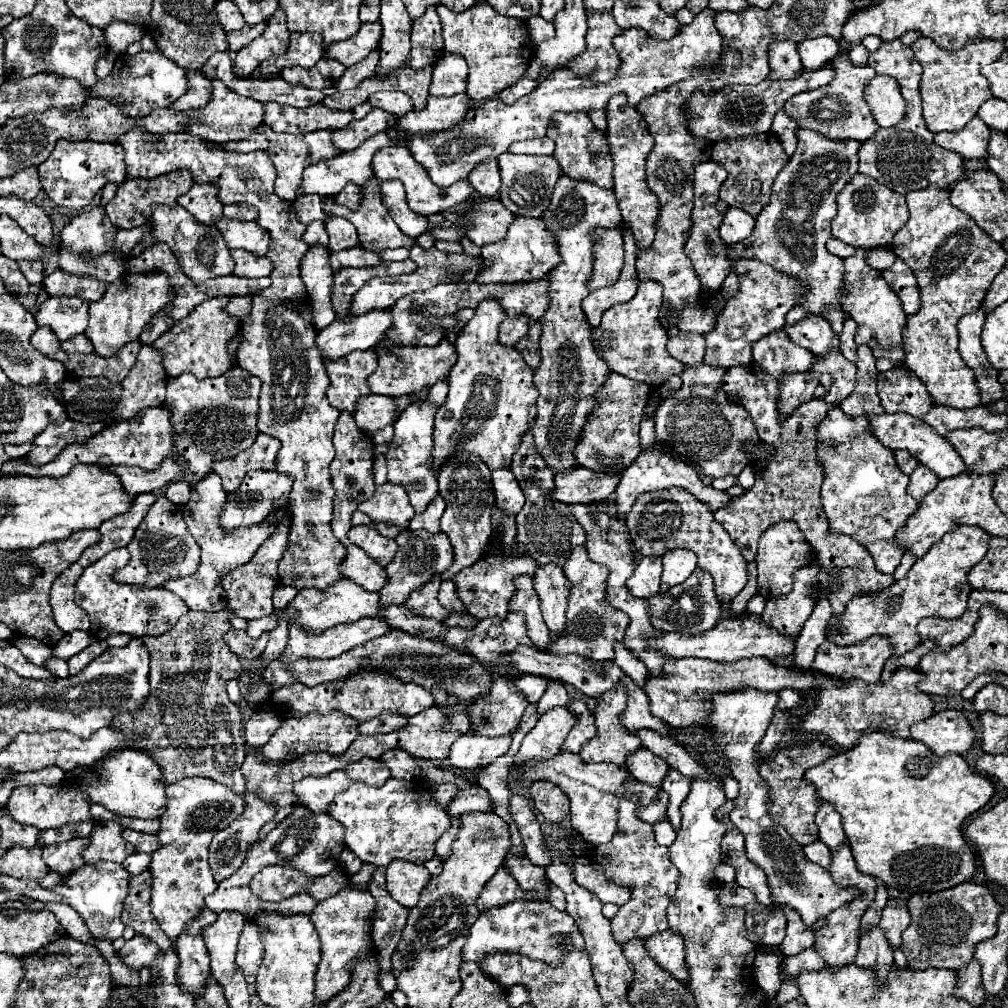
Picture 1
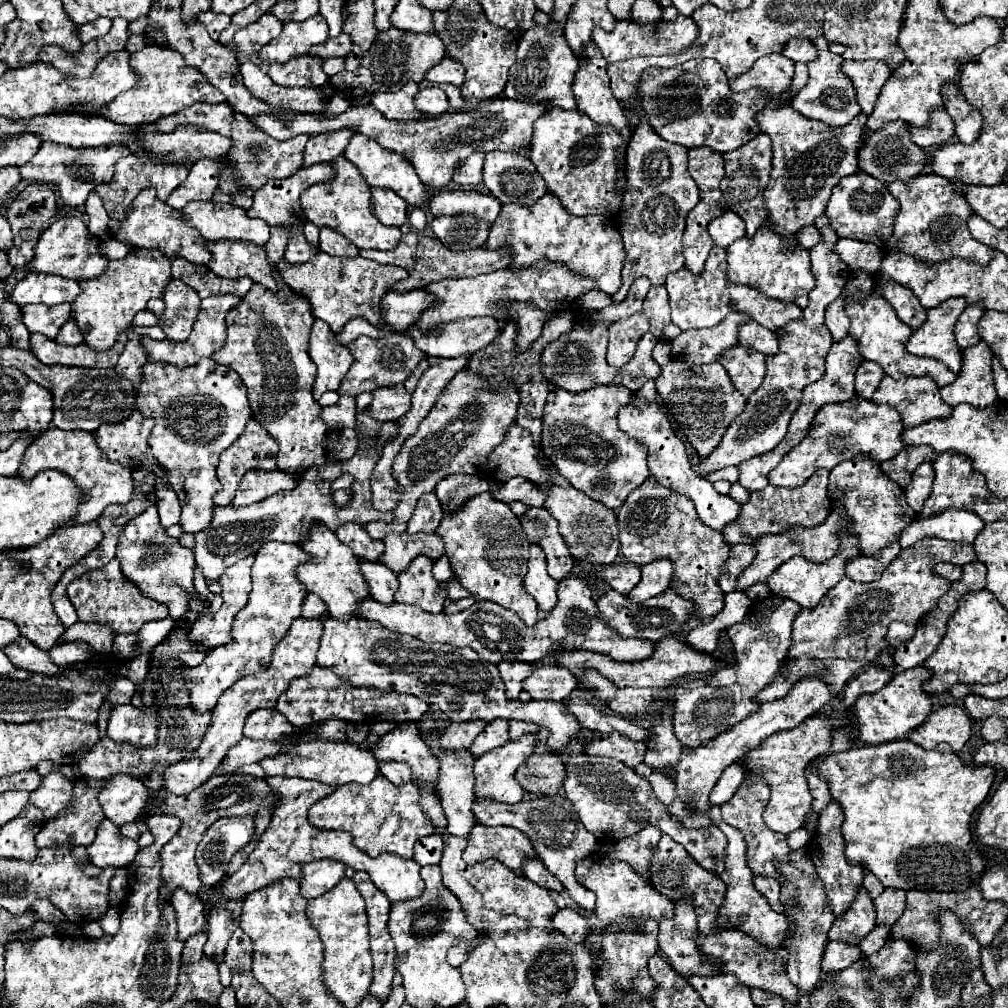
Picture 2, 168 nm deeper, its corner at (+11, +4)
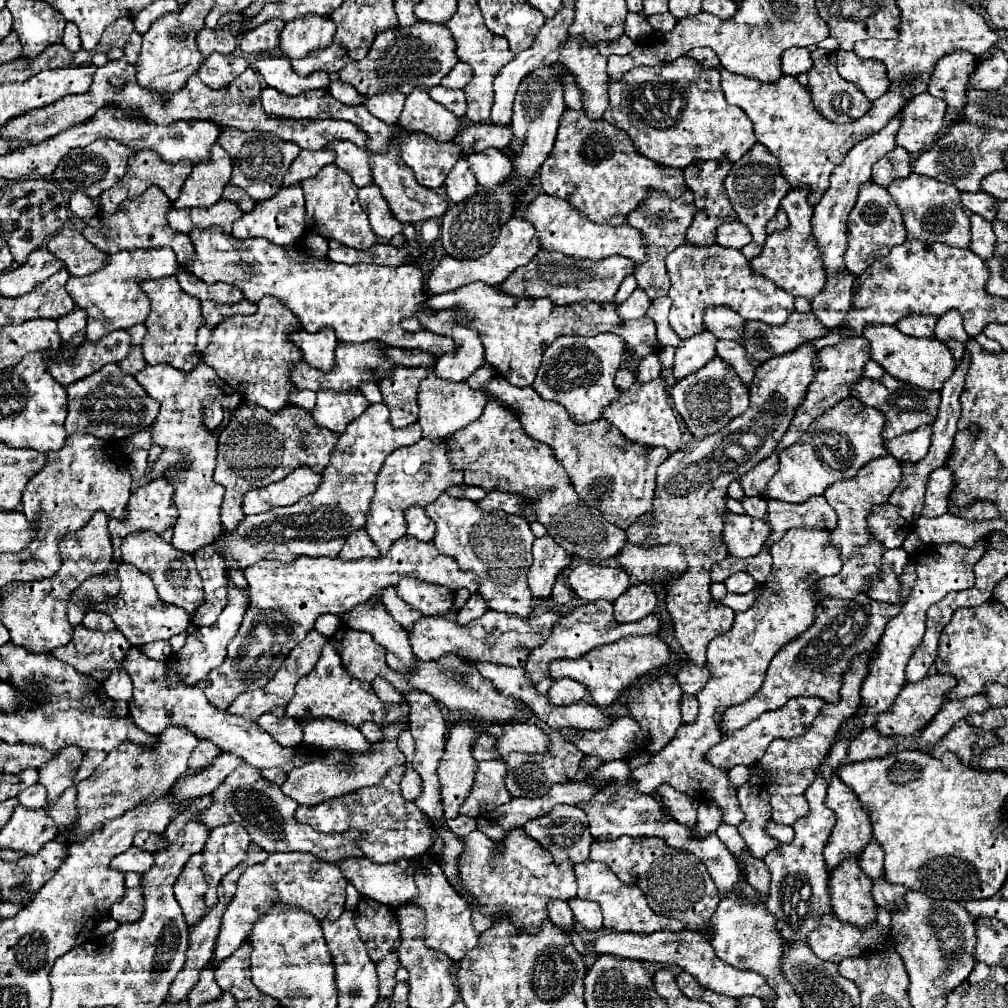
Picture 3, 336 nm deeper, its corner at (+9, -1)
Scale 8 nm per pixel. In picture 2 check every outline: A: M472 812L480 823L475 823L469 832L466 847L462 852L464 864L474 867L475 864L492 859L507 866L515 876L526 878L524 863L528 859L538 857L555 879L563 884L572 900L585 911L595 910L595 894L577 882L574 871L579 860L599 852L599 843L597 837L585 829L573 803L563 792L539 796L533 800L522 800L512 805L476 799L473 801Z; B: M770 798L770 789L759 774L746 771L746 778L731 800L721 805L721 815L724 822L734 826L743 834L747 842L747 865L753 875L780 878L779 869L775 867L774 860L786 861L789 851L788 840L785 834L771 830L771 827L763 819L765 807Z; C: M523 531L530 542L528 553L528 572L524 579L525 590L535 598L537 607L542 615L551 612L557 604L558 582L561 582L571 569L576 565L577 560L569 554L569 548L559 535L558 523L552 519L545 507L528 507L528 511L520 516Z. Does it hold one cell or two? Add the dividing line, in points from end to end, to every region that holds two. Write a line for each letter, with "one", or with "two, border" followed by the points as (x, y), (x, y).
A: two, border (480, 823), (517, 827), (532, 843), (537, 856)
B: one
C: two, border (530, 544), (537, 543), (543, 549), (547, 573), (557, 583)

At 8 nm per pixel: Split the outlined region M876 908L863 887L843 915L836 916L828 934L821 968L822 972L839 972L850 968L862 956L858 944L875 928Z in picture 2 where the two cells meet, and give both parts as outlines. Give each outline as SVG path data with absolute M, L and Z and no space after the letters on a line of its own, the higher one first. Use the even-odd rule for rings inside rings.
M860 887L851 907L843 915L836 916L829 930L828 939L858 945L875 928L876 917L873 899L863 887Z
M828 941L825 945L821 968L822 972L839 972L844 968L850 968L851 964L859 961L862 956L858 945L846 944L842 941Z

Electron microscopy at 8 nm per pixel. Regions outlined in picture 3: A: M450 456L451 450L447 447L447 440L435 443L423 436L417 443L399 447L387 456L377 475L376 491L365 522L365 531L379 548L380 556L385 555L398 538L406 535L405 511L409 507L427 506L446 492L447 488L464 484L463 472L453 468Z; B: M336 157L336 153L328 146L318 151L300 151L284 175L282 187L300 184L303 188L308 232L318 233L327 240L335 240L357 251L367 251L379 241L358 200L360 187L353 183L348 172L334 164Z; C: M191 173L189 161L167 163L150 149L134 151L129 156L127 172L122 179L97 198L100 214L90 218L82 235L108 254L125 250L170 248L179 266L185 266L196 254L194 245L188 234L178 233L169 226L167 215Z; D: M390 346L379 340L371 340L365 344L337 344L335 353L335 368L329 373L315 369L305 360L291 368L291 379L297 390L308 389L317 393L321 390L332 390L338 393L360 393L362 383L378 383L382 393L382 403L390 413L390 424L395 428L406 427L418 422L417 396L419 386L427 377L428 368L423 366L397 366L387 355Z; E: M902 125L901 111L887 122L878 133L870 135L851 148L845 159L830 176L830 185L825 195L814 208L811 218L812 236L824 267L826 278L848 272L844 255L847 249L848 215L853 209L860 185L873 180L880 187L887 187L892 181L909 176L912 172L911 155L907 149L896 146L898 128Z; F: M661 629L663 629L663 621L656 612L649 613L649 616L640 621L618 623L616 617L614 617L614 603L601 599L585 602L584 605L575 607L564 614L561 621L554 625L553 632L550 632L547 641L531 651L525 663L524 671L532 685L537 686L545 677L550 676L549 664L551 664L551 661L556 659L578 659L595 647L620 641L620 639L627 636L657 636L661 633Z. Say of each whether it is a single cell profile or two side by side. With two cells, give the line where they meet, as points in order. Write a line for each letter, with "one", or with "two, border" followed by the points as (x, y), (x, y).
A: one
B: two, border (333, 163), (325, 164), (314, 176), (306, 178), (300, 184)
C: two, border (171, 204), (166, 196), (152, 184), (140, 194), (125, 198), (111, 214), (100, 214)
D: two, border (397, 367), (387, 376), (378, 383)
E: two, border (895, 145), (871, 167), (872, 179)
F: one

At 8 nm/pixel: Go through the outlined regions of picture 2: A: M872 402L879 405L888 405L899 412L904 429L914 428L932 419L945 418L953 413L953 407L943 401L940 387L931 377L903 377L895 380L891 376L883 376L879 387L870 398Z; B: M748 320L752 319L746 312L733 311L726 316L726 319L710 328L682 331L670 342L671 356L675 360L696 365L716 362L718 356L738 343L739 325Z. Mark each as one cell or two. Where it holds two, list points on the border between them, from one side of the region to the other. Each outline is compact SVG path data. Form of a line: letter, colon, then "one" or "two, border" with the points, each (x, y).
A: one
B: one

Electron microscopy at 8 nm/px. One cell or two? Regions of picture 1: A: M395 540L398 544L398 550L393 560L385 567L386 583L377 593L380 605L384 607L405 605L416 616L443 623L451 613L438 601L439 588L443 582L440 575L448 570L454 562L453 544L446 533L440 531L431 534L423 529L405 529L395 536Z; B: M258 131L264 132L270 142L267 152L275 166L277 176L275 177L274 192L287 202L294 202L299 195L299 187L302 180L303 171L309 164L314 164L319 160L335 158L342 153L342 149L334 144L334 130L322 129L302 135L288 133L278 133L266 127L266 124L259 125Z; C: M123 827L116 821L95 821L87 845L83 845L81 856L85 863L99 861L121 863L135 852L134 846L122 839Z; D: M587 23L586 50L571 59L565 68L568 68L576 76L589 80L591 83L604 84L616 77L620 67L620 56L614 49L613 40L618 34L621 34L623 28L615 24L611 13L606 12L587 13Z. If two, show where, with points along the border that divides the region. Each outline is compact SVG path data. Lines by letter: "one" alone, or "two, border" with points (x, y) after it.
A: two, border (439, 575), (435, 575), (424, 586), (412, 591), (405, 600), (405, 604)
B: one
C: one
D: one

